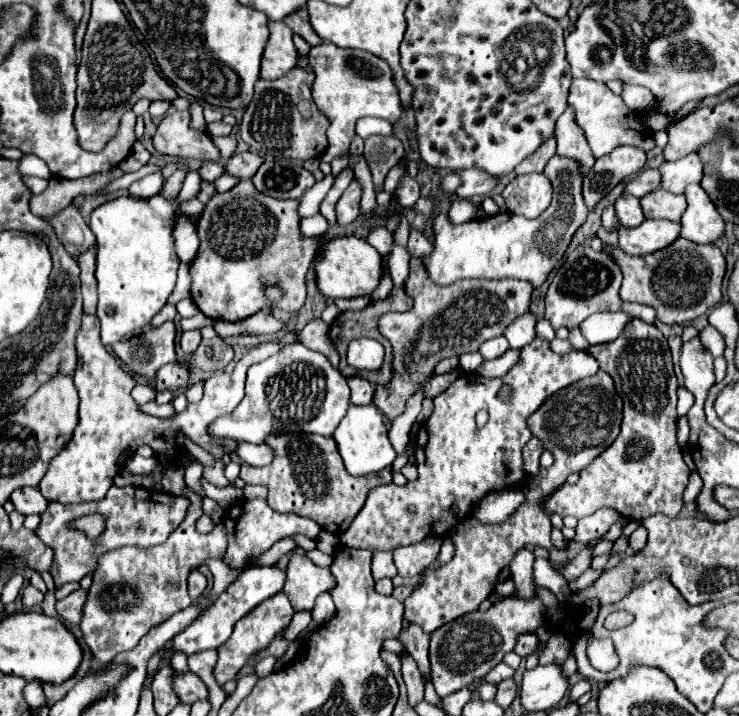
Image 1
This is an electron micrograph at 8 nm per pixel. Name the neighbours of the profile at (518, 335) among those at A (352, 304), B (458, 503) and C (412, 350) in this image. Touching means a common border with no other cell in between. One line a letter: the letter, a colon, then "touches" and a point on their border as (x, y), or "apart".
A: apart
B: touches (527, 344)
C: touches (514, 320)

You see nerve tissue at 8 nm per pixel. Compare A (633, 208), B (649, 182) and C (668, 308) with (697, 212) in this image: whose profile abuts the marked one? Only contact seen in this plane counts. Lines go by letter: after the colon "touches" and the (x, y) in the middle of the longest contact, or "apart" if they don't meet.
A: apart
B: apart
C: touches (695, 242)

